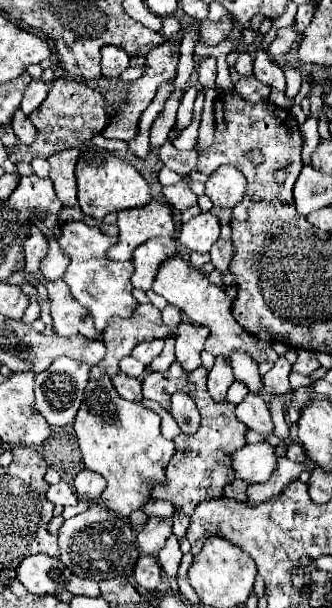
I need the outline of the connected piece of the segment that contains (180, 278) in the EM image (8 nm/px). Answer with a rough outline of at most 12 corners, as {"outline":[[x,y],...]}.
{"outline":[[179,254],[153,292],[211,330],[205,350],[265,360],[233,318],[231,300]]}

